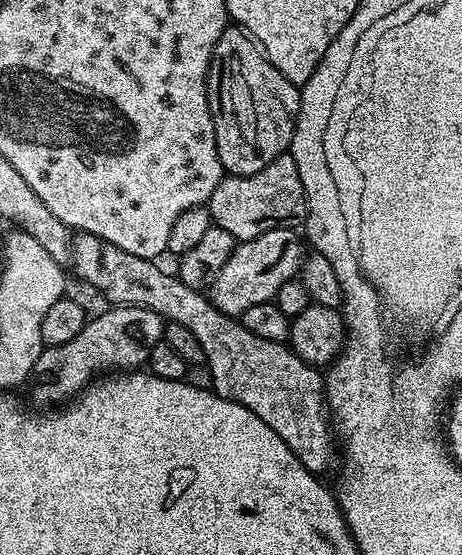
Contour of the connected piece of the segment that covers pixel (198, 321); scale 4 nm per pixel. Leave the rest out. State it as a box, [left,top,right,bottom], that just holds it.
[70,233,335,476]

